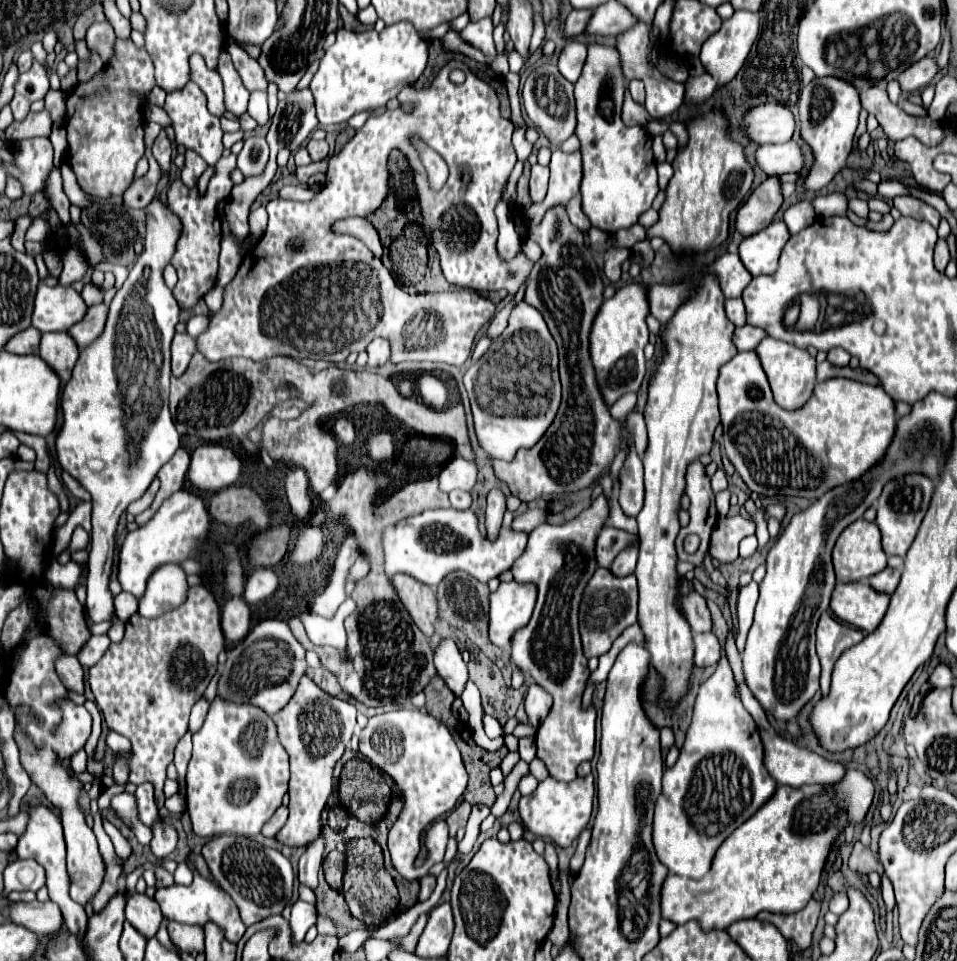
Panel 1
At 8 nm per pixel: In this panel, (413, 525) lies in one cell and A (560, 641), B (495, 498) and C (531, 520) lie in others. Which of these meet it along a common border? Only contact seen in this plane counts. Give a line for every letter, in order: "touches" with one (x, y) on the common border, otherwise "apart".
A: touches (521, 553)
B: touches (496, 534)
C: touches (519, 530)

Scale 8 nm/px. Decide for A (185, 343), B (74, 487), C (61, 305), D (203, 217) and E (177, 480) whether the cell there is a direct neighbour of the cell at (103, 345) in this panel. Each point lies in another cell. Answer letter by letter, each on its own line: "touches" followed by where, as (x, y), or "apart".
A: touches (170, 355)
B: touches (80, 482)
C: apart
D: touches (180, 228)
E: touches (168, 460)

